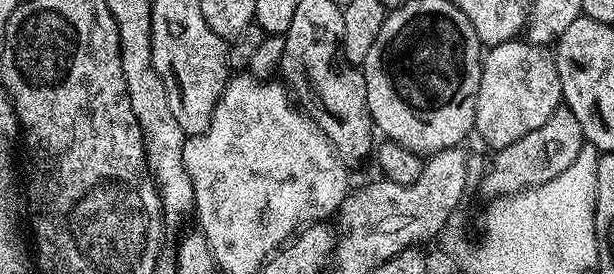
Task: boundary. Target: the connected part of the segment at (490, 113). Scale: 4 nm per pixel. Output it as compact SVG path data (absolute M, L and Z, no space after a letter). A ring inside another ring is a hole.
M526 40L502 42L490 47L483 56L481 84L475 92L473 130L474 133L479 133L479 138L485 145L491 146L492 151L497 151L517 144L517 140L521 140L521 136L529 136L529 132L541 128L541 124L545 124L545 120L549 120L549 116L553 116L553 112L562 102L561 80L557 76L554 53L546 46L534 46Z

